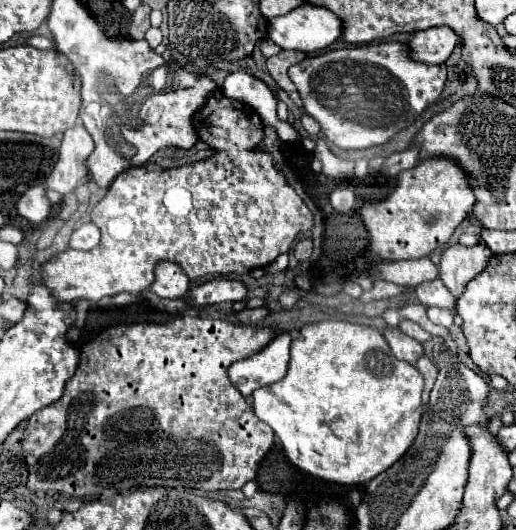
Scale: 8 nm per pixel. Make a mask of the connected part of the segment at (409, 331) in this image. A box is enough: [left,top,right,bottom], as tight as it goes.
[400,321,432,343]

